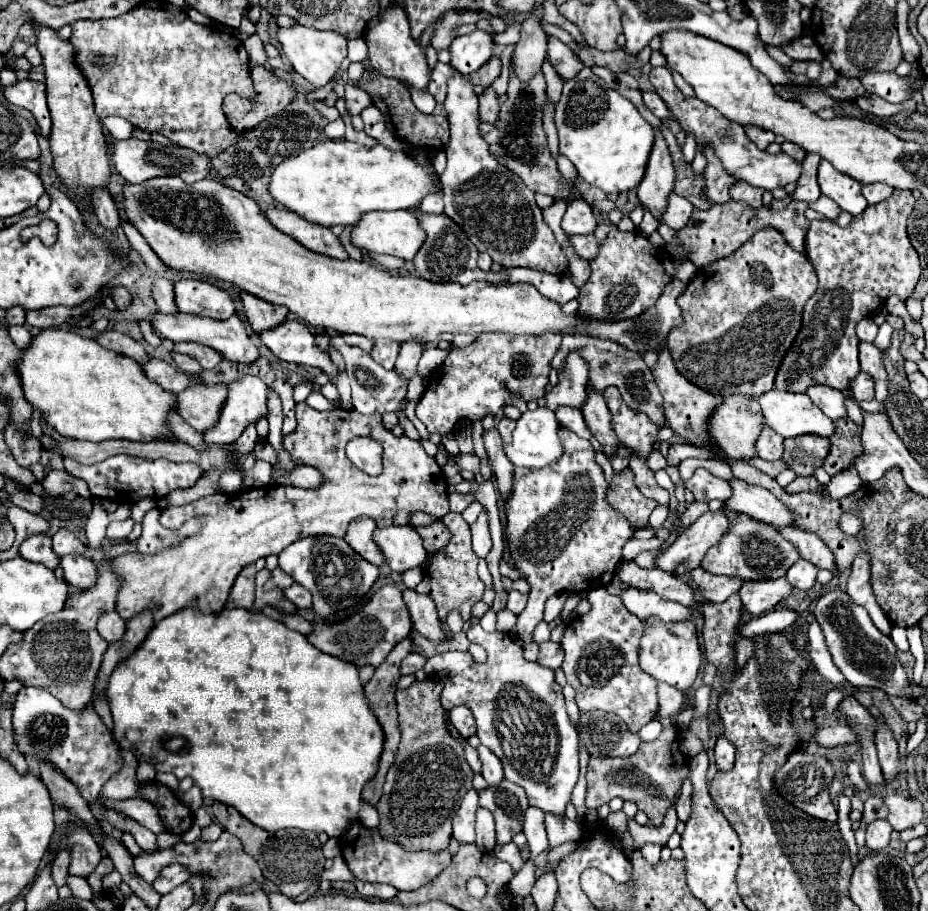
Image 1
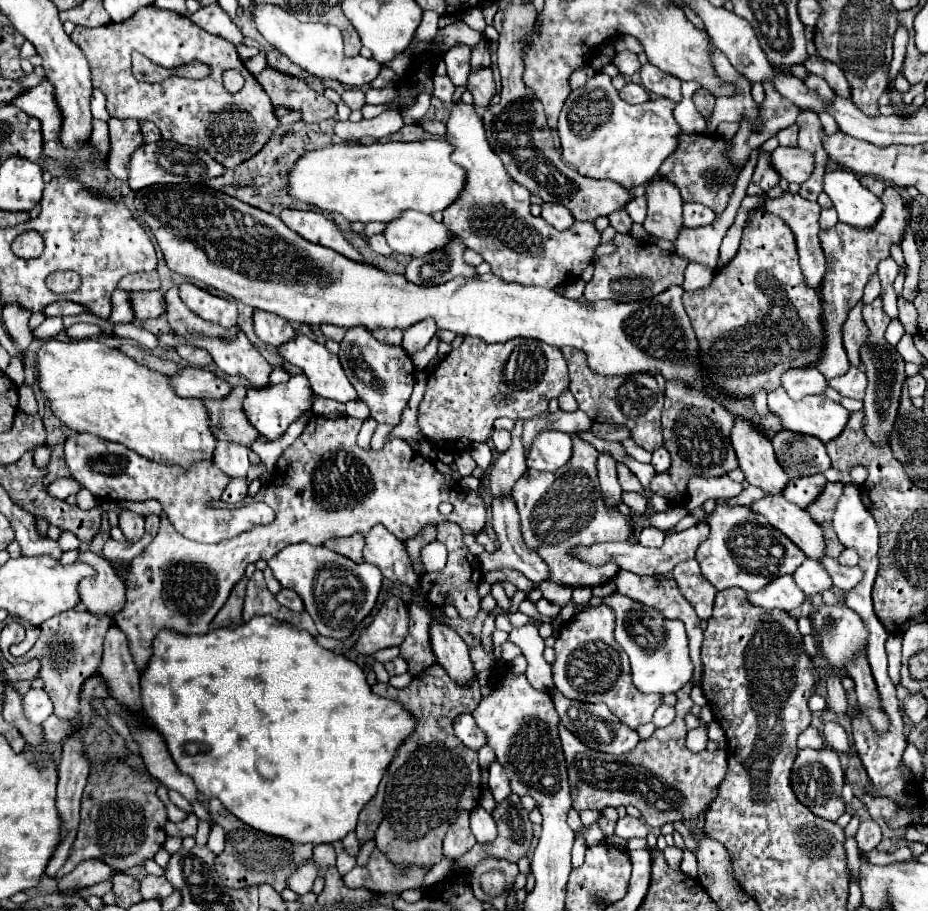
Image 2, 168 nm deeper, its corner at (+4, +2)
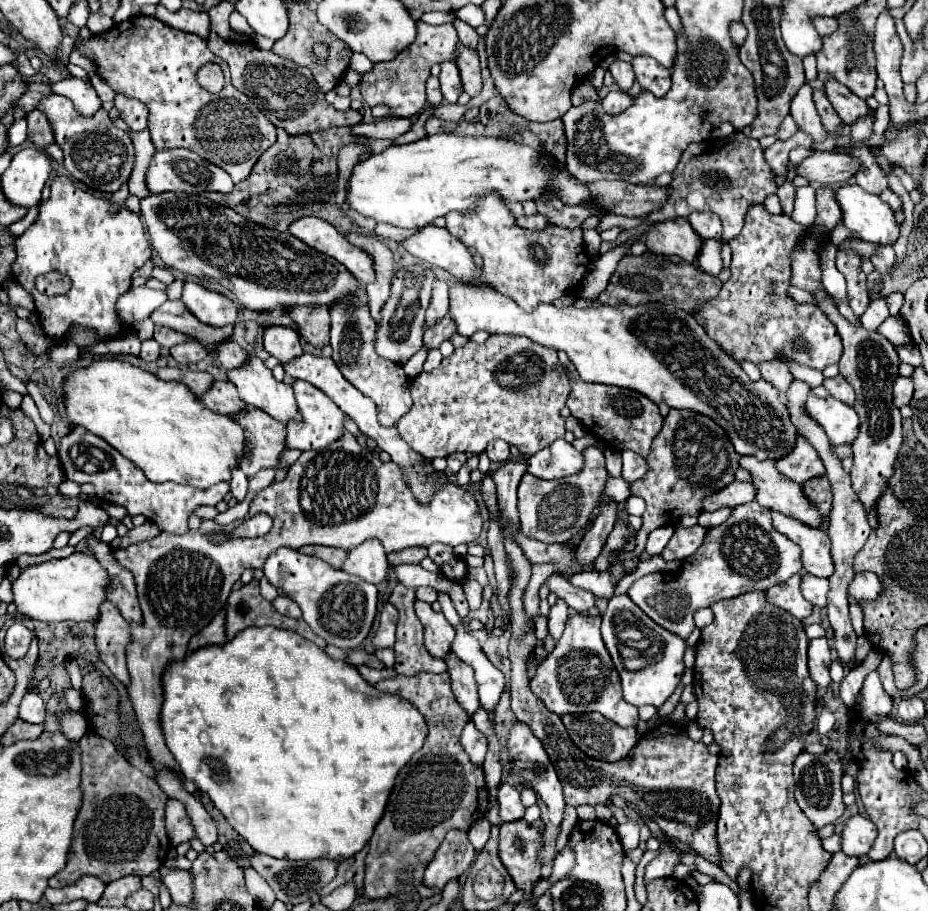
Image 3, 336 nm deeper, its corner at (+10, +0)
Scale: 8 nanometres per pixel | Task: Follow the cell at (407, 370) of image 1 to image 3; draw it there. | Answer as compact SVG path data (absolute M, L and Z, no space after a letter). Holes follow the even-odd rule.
M435 280L433 298L431 298L431 304L425 314L425 328L431 328L433 324L437 324L437 320L441 320L447 314L447 308L449 308L449 294L447 292L449 292L449 284L443 280Z

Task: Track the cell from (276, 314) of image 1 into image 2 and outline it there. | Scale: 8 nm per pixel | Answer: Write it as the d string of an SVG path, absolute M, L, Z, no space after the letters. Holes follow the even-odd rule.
M255 310L255 334L259 336L259 340L275 348L295 338L295 330L285 318L269 314L269 312L261 312L261 310Z

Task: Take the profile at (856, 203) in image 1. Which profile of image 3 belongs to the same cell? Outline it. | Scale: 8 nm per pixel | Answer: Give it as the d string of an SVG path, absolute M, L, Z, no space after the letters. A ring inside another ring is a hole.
M857 184L841 186L835 200L843 212L843 224L861 240L873 244L893 244L899 236L895 214L879 196L865 192Z

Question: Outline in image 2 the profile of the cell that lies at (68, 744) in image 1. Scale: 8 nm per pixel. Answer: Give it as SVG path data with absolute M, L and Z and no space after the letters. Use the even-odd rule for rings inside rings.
M29 690L23 696L23 708L25 708L25 716L33 722L33 724L41 724L43 720L47 720L53 712L51 700L45 694L45 690Z

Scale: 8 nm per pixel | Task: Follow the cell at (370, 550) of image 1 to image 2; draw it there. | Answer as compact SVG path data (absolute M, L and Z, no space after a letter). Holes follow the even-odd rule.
M361 534L351 536L351 538L333 538L333 540L327 540L323 546L349 558L349 560L353 560L353 562L363 562L361 552L365 546L365 538Z

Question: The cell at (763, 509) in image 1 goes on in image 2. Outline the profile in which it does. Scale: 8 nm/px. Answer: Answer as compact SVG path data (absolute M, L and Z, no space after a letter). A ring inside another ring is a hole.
M765 496L749 506L757 514L765 516L769 524L781 530L791 542L795 542L807 558L821 560L825 556L823 530L809 516L807 510L787 502L783 496Z

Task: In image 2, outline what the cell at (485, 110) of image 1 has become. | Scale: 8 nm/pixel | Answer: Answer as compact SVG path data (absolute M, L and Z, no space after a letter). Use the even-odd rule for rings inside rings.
M479 68L469 74L467 90L473 94L477 106L489 106L489 100L495 96L495 82L491 68Z

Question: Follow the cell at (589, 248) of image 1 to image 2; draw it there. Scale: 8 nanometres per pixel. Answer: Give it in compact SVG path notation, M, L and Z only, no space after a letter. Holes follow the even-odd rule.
M457 102L453 106L453 112L447 122L447 138L453 146L455 152L451 154L451 160L467 170L467 190L463 190L459 202L453 202L447 210L443 210L443 224L471 250L479 252L483 260L491 266L491 272L499 276L503 282L517 282L523 286L545 286L545 288L555 288L569 284L581 276L581 272L591 264L593 252L601 242L601 234L597 232L595 224L591 222L575 222L567 230L555 230L551 224L543 222L543 218L535 218L529 212L529 196L523 186L519 186L503 168L503 162L495 156L491 150L487 138L485 138L485 128L481 118L475 114L473 106Z

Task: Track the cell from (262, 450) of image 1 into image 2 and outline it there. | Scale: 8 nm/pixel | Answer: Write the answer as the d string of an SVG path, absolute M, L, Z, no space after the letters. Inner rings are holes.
M315 416L307 424L303 434L283 452L277 474L269 480L269 488L259 490L257 498L246 498L235 506L221 499L210 503L214 508L234 509L245 506L247 502L261 500L277 512L277 520L271 526L257 526L255 530L243 532L219 544L199 544L199 542L191 542L183 538L179 532L173 530L167 518L161 518L161 528L155 540L149 546L145 546L145 550L139 556L131 560L131 570L125 582L127 604L117 614L117 626L125 632L129 640L129 652L139 672L147 668L147 662L153 654L153 640L159 634L159 630L167 628L179 634L207 634L211 620L227 602L233 586L243 578L247 564L257 562L257 560L269 560L271 556L275 556L279 550L283 550L289 544L309 542L313 546L319 546L329 538L353 536L353 534L367 536L375 524L383 524L401 542L415 538L417 534L421 534L425 526L429 524L437 526L439 522L445 522L445 520L459 524L465 534L477 534L483 530L487 522L487 506L477 490L465 490L463 494L459 484L451 478L451 474L439 472L429 460L413 452L405 440L399 440L399 438L387 440L381 452L359 448L357 432L361 424L363 420L355 420L351 416L339 416L337 420ZM441 502L453 504L453 512L449 516L443 516L437 510Z

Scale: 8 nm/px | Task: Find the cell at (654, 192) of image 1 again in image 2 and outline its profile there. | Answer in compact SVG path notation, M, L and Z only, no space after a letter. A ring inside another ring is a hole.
M655 178L645 194L649 210L643 228L655 238L663 238L669 242L677 240L683 228L683 200L679 190Z

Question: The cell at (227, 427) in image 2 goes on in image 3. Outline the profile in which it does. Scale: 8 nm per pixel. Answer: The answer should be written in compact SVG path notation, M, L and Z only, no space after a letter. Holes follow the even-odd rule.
M247 406L245 412L231 416L245 430L245 456L241 456L239 466L247 478L261 468L271 468L279 464L279 456L285 450L285 424L273 420L259 408Z

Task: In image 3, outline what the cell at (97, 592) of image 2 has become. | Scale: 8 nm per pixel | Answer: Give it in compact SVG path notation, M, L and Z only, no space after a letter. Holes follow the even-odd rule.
M103 600L95 622L95 646L101 662L111 674L129 686L129 672L125 666L125 646L129 644L129 624L111 600Z

